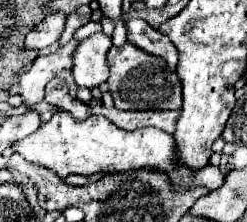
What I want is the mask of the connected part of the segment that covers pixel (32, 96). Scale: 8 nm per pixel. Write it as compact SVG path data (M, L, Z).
M70 40L50 56L38 56L30 70L18 74L20 96L26 106L34 106L44 98L44 86L64 70L72 70L72 58L80 40Z

